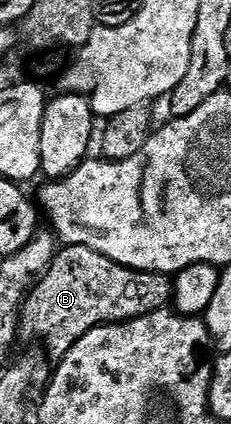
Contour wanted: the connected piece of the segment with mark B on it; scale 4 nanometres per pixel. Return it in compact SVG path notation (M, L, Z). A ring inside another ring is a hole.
M69 244L57 251L52 265L29 292L19 335L24 340L41 340L50 355L63 358L90 330L167 309L173 300L171 275L127 268L86 246Z

